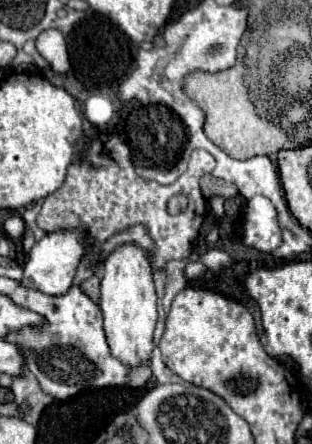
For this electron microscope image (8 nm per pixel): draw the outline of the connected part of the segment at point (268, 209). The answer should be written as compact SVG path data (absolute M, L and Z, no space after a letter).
M256 196L248 202L242 242L256 250L274 250L282 244L276 208L268 198Z

